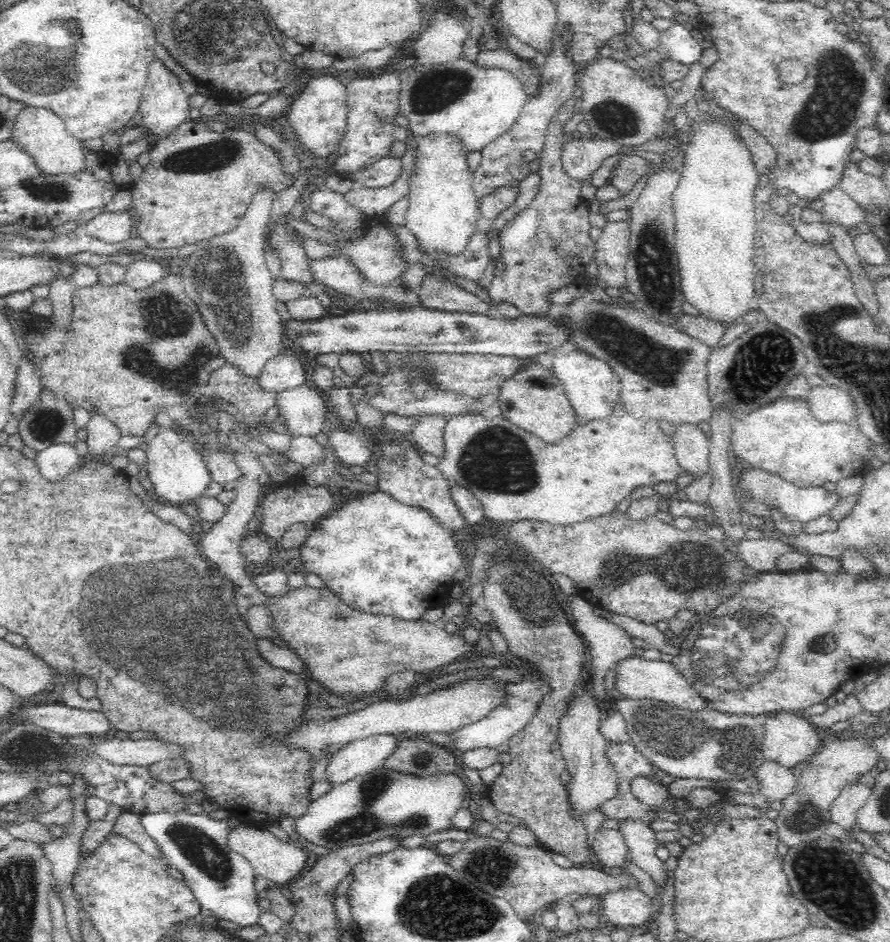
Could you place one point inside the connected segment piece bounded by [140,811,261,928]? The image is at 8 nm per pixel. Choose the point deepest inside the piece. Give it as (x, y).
(223, 881)

